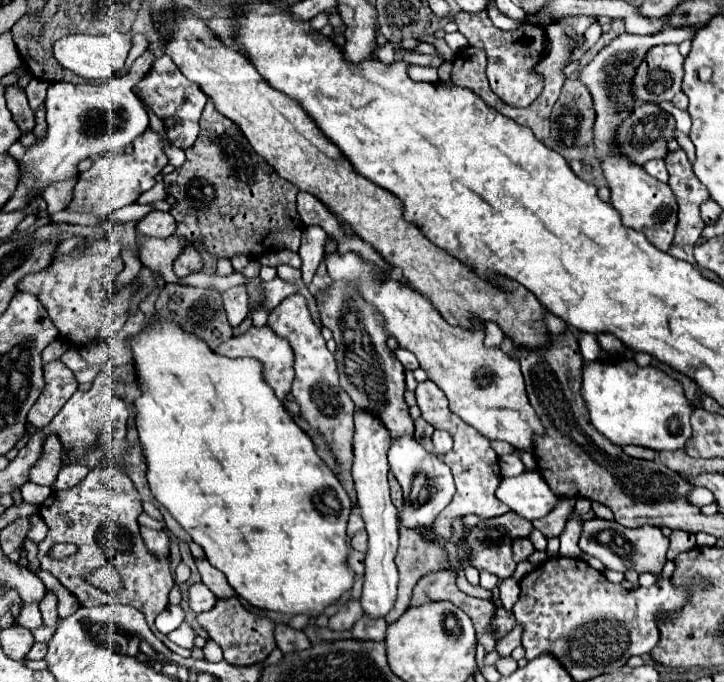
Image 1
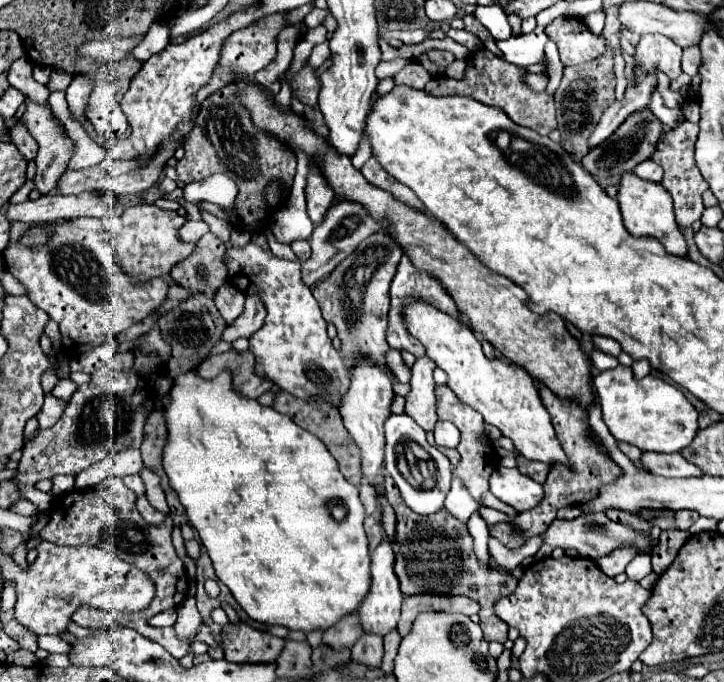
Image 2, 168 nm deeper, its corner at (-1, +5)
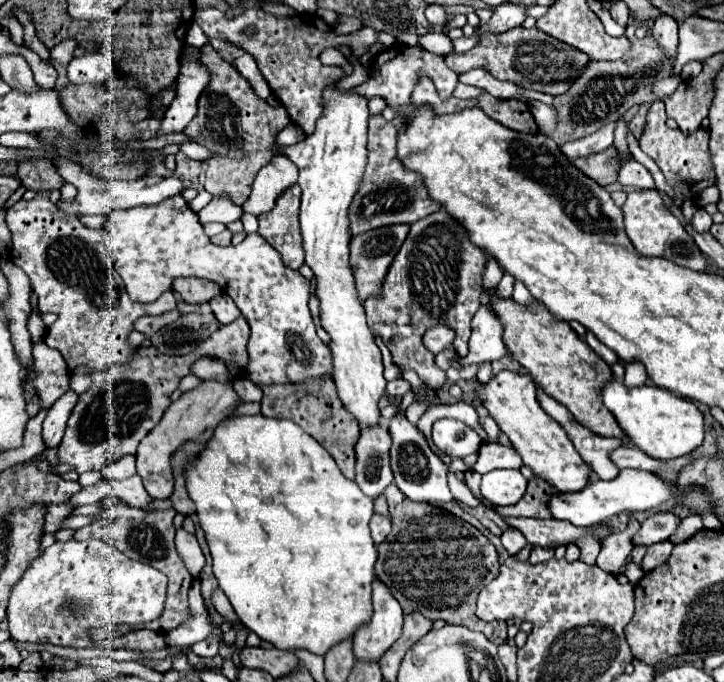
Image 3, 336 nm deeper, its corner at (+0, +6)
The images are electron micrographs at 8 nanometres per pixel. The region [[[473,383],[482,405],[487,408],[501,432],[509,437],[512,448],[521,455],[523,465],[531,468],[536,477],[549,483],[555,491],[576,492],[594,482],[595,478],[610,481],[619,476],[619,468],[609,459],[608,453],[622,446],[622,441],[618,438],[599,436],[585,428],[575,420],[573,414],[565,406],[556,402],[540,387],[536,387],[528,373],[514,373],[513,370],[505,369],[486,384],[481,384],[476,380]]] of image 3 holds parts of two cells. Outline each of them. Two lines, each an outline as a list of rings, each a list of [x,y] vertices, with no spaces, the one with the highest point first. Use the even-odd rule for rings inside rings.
[[[505,369],[486,384],[476,380],[473,383],[482,405],[501,432],[509,437],[512,448],[521,455],[523,465],[531,468],[536,477],[542,478],[558,492],[576,492],[594,482],[593,469],[575,449],[563,425],[542,410],[537,401],[536,385],[528,373],[514,373]]]
[[[536,387],[536,395],[542,410],[563,425],[563,429],[567,431],[568,438],[575,445],[575,449],[593,469],[595,478],[610,481],[619,476],[619,468],[609,459],[608,453],[622,446],[620,439],[605,438],[591,432],[577,422],[565,406],[556,402],[540,387]]]

